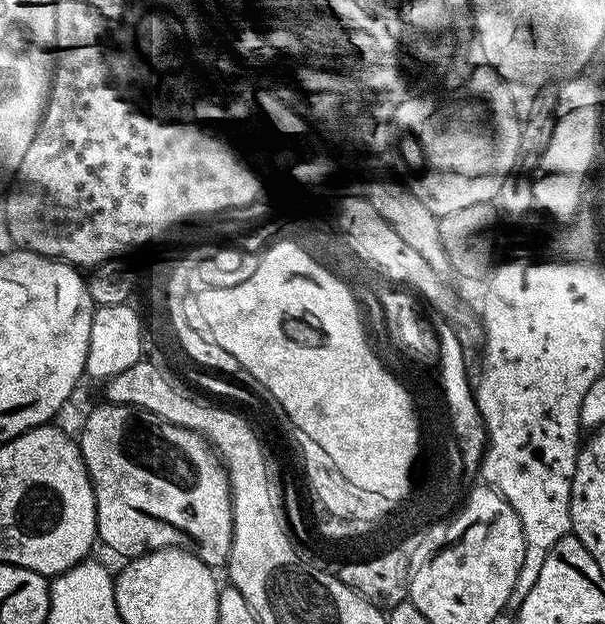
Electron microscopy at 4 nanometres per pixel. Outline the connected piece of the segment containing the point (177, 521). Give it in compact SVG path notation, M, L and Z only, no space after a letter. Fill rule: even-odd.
M103 402L103 407L98 407L86 419L82 427L82 460L90 474L90 480L94 486L96 497L96 521L98 522L98 539L110 551L118 555L133 557L147 555L153 551L159 551L165 547L180 547L183 551L191 551L200 561L204 561L211 569L225 568L226 558L232 549L232 533L234 532L234 518L232 517L232 505L230 504L230 480L226 478L226 468L222 466L217 454L209 443L195 431L189 431L183 427L172 425L152 413L142 411L139 407L125 407L119 403Z

